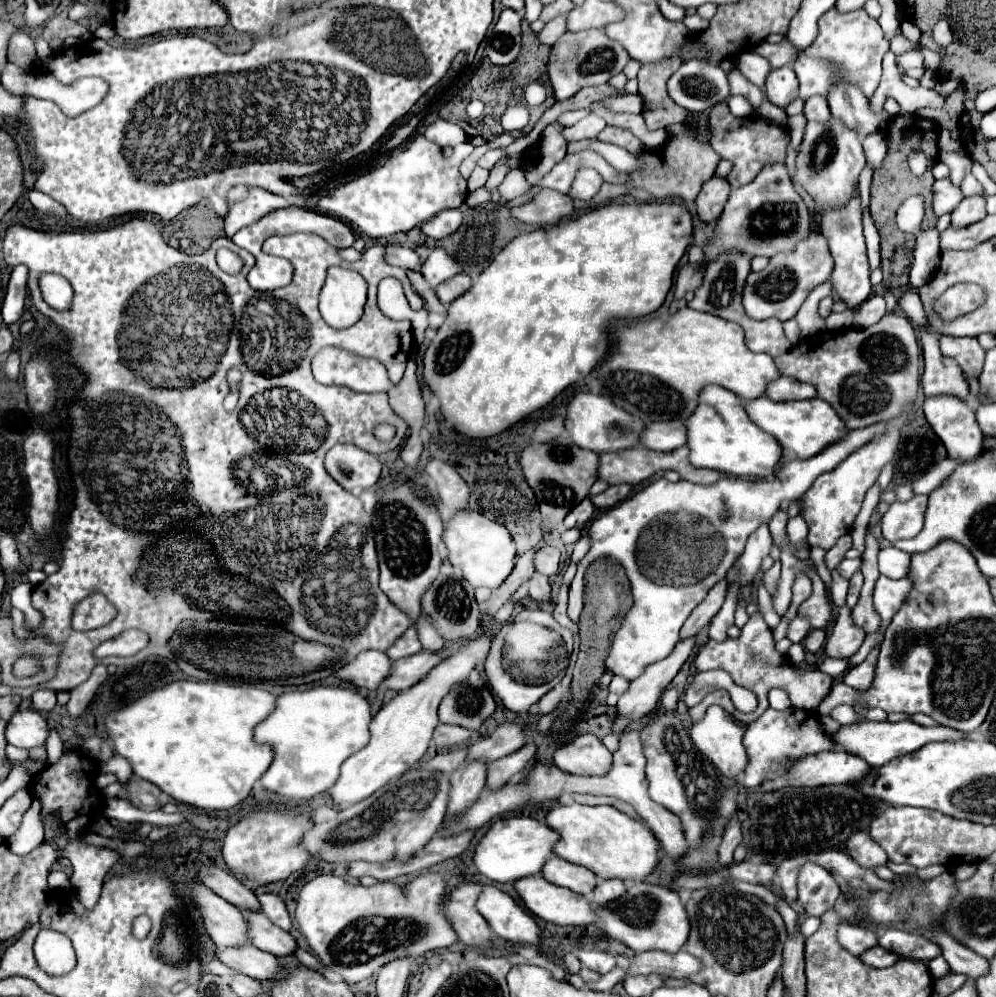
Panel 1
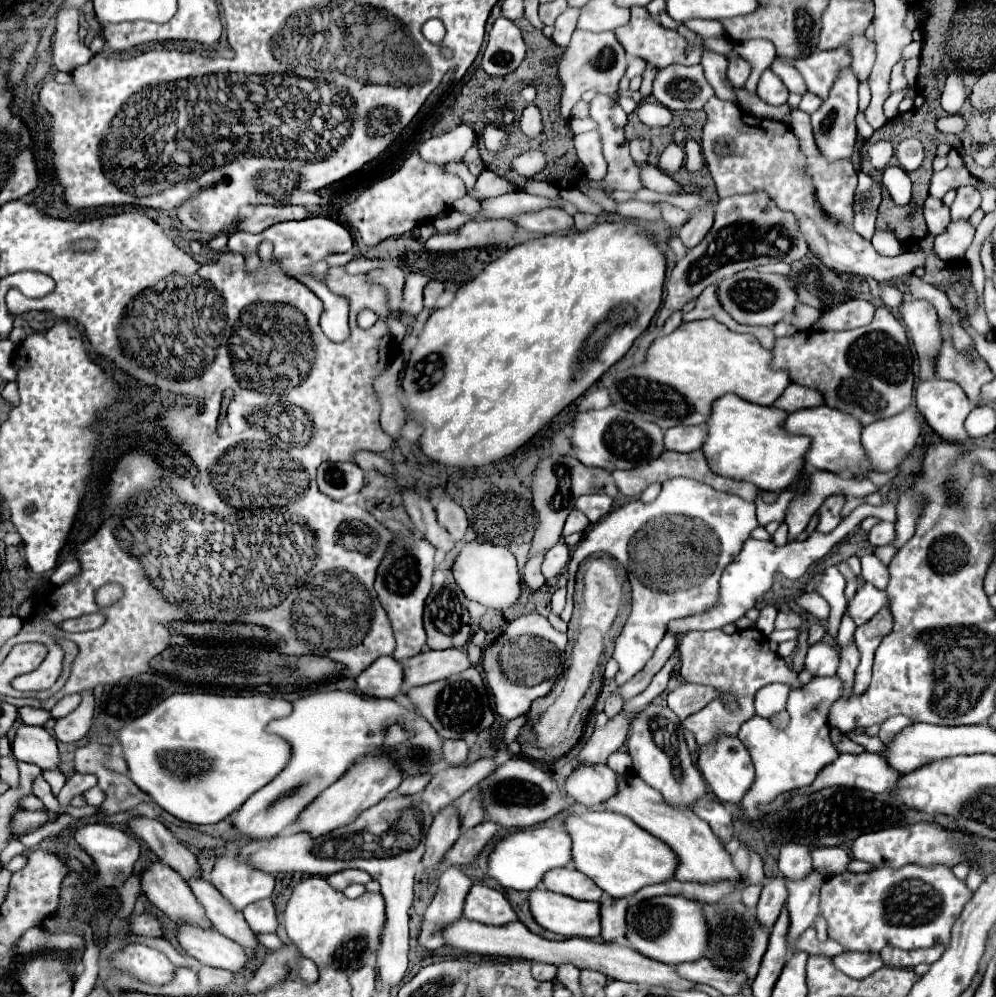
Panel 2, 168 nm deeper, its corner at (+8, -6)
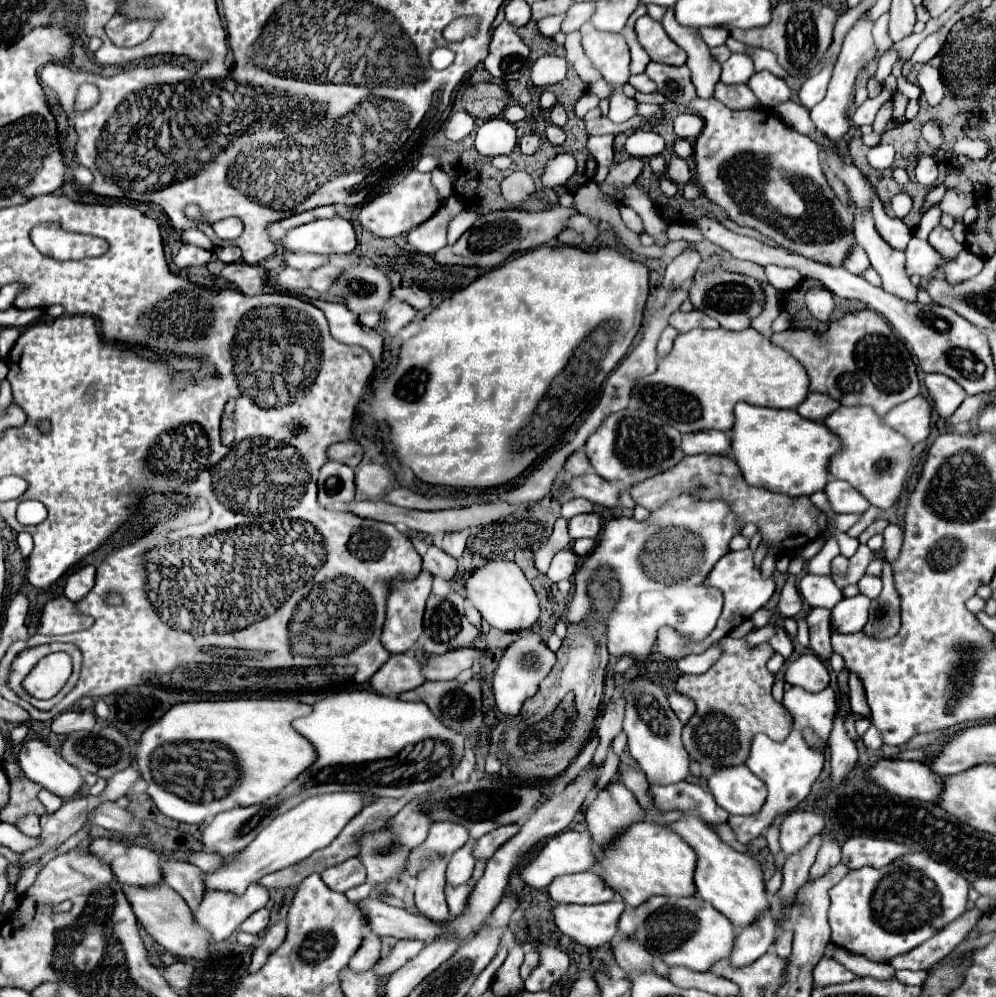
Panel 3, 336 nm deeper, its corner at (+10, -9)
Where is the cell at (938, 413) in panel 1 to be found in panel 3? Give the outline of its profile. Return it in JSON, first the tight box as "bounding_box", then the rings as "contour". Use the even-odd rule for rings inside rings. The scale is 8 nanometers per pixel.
{"bounding_box":[925,373,967,419],"contour":[[[929,373],[925,377],[925,385],[929,389],[931,401],[935,411],[947,419],[955,413],[955,409],[963,403],[963,399],[967,397],[967,393],[963,391],[961,385],[957,385],[951,377],[945,377],[941,373]]]}

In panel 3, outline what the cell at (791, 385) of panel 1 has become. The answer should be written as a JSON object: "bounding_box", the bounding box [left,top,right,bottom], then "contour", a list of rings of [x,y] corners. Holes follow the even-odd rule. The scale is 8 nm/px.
{"bounding_box":[797,393,841,421],"contour":[[[809,393],[807,399],[797,407],[797,411],[813,421],[823,421],[827,419],[837,407],[841,407],[839,401],[831,399],[829,395],[821,395],[821,393]]]}

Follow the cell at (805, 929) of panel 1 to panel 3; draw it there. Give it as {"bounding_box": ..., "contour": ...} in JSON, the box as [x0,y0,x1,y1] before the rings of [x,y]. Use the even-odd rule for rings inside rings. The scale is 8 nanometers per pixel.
{"bounding_box":[829,853,969,963],"contour":[[[907,853],[885,865],[885,869],[861,867],[849,871],[831,891],[831,909],[829,909],[829,923],[831,923],[831,941],[849,951],[863,955],[871,961],[889,963],[893,957],[909,953],[917,945],[925,943],[937,931],[941,931],[947,923],[957,919],[967,909],[967,891],[969,883],[959,873],[951,871],[947,865],[933,861],[923,853]]]}

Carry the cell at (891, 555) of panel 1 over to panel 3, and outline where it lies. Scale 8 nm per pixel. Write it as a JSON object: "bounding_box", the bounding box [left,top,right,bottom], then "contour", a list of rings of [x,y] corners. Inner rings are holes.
{"bounding_box":[857,575,881,599],"contour":[[[863,575],[857,585],[859,585],[859,593],[865,595],[865,597],[869,597],[869,599],[875,599],[881,593],[881,579],[879,577]]]}

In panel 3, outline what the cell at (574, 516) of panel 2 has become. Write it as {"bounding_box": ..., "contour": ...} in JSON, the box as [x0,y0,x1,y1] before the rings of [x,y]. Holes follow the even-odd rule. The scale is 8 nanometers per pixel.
{"bounding_box":[569,513,601,539],"contour":[[[597,513],[575,515],[573,519],[569,519],[569,535],[571,535],[571,539],[597,537],[599,531],[601,531],[601,517]]]}

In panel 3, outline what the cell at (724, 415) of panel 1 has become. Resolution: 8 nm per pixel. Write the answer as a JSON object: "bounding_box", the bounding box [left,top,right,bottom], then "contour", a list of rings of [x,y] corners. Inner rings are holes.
{"bounding_box":[727,403,841,497],"contour":[[[737,403],[731,451],[727,455],[739,463],[749,485],[799,497],[825,489],[829,461],[841,449],[841,439],[829,427],[801,417],[795,409],[769,409]]]}

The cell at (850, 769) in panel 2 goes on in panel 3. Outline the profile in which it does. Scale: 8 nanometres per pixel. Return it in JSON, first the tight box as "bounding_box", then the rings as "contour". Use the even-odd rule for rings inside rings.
{"bounding_box":[869,759,943,801],"contour":[[[883,759],[877,761],[869,779],[877,785],[897,793],[897,797],[935,801],[943,791],[943,777],[933,773],[927,763],[903,761],[903,759]]]}

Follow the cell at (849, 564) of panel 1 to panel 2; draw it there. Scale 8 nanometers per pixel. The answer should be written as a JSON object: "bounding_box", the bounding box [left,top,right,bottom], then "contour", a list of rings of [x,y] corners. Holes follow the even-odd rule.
{"bounding_box":[817,566,847,636],"contour":[[[829,566],[823,572],[823,578],[817,586],[819,594],[823,594],[823,598],[827,598],[827,602],[831,604],[831,616],[829,616],[829,628],[827,632],[831,636],[837,636],[839,630],[839,620],[847,608],[847,600],[843,598],[843,588],[845,588],[845,578],[841,576],[837,566]]]}

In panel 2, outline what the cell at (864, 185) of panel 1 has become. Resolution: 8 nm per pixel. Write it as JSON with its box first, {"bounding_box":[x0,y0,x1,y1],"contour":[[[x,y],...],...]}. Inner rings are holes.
{"bounding_box":[858,80,871,111],"contour":[[[866,80],[865,82],[859,83],[858,93],[859,93],[858,110],[863,111],[868,107],[871,100],[871,93],[869,89],[868,80]]]}

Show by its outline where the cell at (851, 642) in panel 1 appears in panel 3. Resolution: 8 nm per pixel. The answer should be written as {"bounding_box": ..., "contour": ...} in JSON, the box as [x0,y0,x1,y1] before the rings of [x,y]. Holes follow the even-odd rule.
{"bounding_box":[785,653,829,691],"contour":[[[805,653],[789,663],[785,671],[785,681],[807,691],[821,691],[829,685],[829,669],[817,655]]]}

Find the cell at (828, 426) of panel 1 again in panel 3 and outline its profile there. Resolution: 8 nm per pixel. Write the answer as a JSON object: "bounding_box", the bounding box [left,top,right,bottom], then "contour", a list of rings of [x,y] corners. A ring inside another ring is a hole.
{"bounding_box":[823,407,913,509],"contour":[[[841,407],[823,421],[843,441],[843,451],[831,461],[831,475],[851,483],[871,505],[891,509],[903,491],[907,477],[913,471],[913,445],[901,433],[895,433],[873,407]]]}

